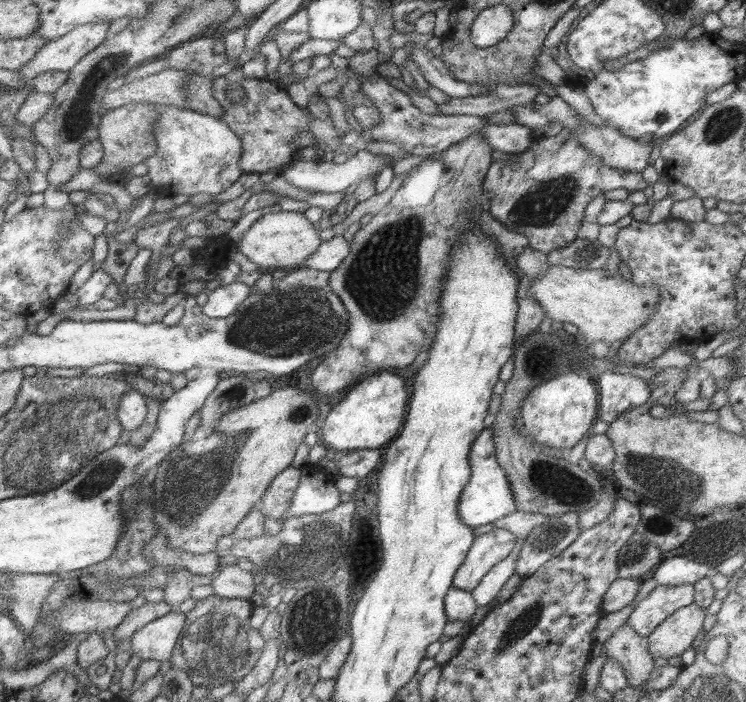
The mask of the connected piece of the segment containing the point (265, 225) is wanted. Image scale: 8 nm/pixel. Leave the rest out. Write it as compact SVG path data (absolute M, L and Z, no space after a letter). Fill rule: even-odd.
M268 212L250 224L242 237L235 243L241 254L244 254L251 263L258 265L260 271L290 270L299 267L317 250L319 242L318 230L313 223L305 219L301 212Z

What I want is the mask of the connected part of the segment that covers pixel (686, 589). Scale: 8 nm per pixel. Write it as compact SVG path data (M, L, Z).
M691 584L679 586L657 585L640 600L629 614L628 624L644 638L675 610L693 603L694 588Z

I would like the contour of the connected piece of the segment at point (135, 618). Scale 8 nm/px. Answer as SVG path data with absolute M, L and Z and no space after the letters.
M164 601L157 602L157 604L145 603L138 608L132 609L114 629L113 638L117 645L123 640L129 640L139 628L169 612L172 612L172 607Z

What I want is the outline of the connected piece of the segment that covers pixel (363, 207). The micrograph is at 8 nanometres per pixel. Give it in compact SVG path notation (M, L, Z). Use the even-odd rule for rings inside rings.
M401 174L399 176L394 176L393 181L391 181L390 186L380 194L374 194L368 200L363 200L359 202L352 209L352 212L349 215L343 217L341 221L333 221L331 229L334 232L334 235L342 235L345 228L349 227L351 223L355 221L360 221L363 215L371 216L376 214L389 200L396 195L397 190L401 187L401 183L406 178L406 174Z

